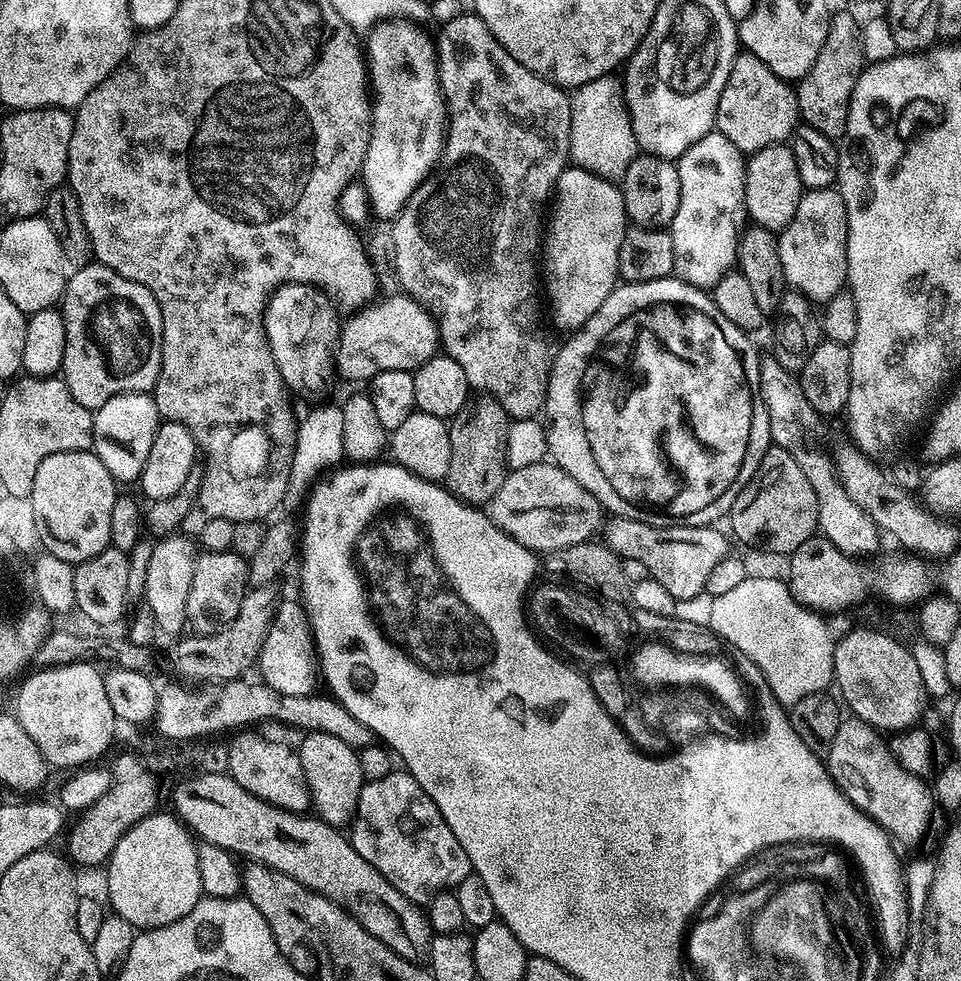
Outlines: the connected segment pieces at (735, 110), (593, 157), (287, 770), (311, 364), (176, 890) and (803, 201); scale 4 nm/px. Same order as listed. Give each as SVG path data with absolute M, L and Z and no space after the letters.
M746 51L736 55L730 66L730 78L726 78L726 86L722 86L722 98L718 98L715 131L726 134L740 152L751 154L771 144L785 143L797 124L793 85L778 78L762 58Z
M605 78L594 84L584 84L571 93L572 117L570 118L571 163L601 176L604 180L623 181L630 162L638 154L632 119L624 100L624 85L619 79Z
M240 736L236 741L231 741L229 756L227 775L232 776L234 782L242 786L242 790L272 808L280 808L283 812L304 814L309 811L313 798L306 774L302 770L299 751L292 749L291 752L286 745L279 744L276 740L267 740L264 736Z
M281 284L269 295L264 306L264 334L280 377L291 389L308 392L323 382L328 368L330 372L341 325L336 312L329 293L315 284Z
M157 810L152 815L142 818L114 846L111 858L108 859L108 900L112 903L111 911L117 916L126 918L133 928L147 930L161 928L178 922L178 918L186 918L194 910L194 906L202 898L203 884L199 877L198 844L193 833L189 831L183 820L175 815L167 816L163 810Z
M830 187L805 191L798 202L798 210L794 210L794 218L779 233L778 239L784 282L793 293L804 296L809 302L817 300L817 305L824 306L845 291L848 283L848 215L839 190Z

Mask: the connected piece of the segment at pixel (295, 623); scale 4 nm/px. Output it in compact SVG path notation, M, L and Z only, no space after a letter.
M281 599L276 605L272 624L260 647L259 679L282 695L313 695L317 677L314 675L314 645L303 607L295 599Z

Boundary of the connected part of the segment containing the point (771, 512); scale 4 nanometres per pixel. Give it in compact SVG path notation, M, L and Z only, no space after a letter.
M772 446L762 458L754 478L742 494L738 494L730 513L731 520L731 535L736 535L742 543L787 557L796 553L806 538L817 535L818 497L814 495L814 486L810 486L802 466L798 466L786 450Z

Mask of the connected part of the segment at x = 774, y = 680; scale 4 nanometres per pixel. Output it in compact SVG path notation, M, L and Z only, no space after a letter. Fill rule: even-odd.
M749 575L741 585L731 589L729 593L718 595L711 599L710 614L708 616L709 629L725 643L735 646L740 653L748 658L760 670L766 678L767 686L782 706L790 708L806 696L827 691L834 682L833 652L836 649L838 636L852 630L854 622L842 616L835 620L833 630L819 617L813 609L805 608L793 597L792 589L783 579L770 578L768 576Z

